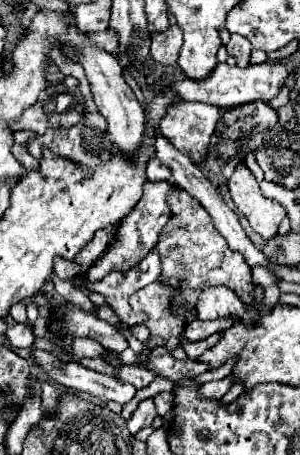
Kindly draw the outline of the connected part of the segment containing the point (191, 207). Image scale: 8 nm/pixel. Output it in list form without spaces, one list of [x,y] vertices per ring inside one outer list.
[[[176,188],[172,194],[168,194],[168,206],[172,210],[172,218],[160,232],[160,242],[156,246],[162,260],[162,276],[166,280],[180,278],[184,282],[184,290],[174,300],[172,310],[178,312],[182,318],[194,318],[194,302],[200,296],[200,286],[230,286],[234,266],[240,266],[240,254],[228,248],[226,240],[214,228],[210,214],[200,206],[196,198],[192,198],[182,188]]]

